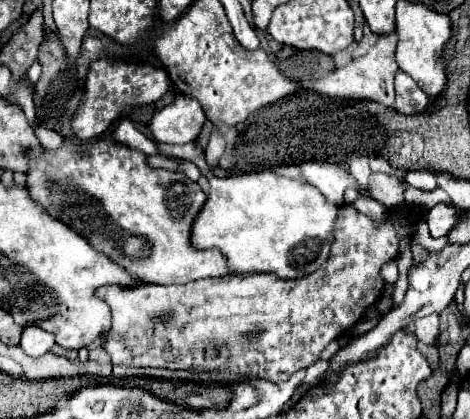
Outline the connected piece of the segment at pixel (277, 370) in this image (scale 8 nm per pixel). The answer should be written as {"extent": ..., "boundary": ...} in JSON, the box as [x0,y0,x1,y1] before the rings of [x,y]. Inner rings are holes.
{"extent":[98,205,418,383],"boundary":[[[400,205],[388,213],[384,223],[376,223],[372,217],[344,207],[334,225],[334,247],[324,267],[312,275],[300,279],[280,279],[276,275],[232,275],[222,279],[202,279],[184,285],[140,285],[140,287],[100,287],[98,295],[106,299],[112,309],[112,329],[106,335],[104,349],[112,357],[112,363],[132,367],[164,367],[164,369],[186,369],[194,373],[202,371],[234,371],[244,377],[266,379],[272,383],[288,381],[298,369],[306,369],[314,363],[320,351],[340,333],[354,327],[360,317],[376,303],[384,291],[384,279],[380,269],[400,253],[400,241],[416,233],[418,211],[416,205]],[[166,313],[172,317],[160,319]]]}

